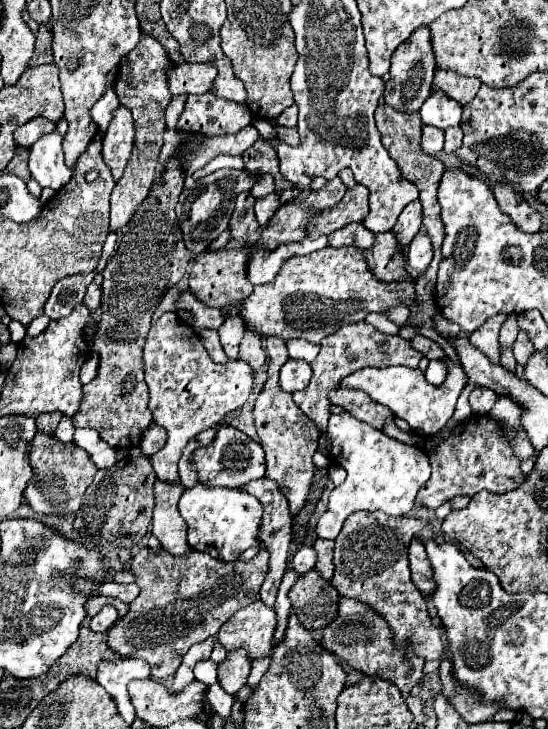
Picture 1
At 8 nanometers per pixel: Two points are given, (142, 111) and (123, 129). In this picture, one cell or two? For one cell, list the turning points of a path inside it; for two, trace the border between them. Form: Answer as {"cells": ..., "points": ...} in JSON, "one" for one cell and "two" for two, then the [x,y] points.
{"cells":"two","points":[[116,182],[121,179],[126,169],[127,161],[131,156],[131,151],[133,151],[135,136],[131,112],[128,112],[126,107],[120,106]]}

